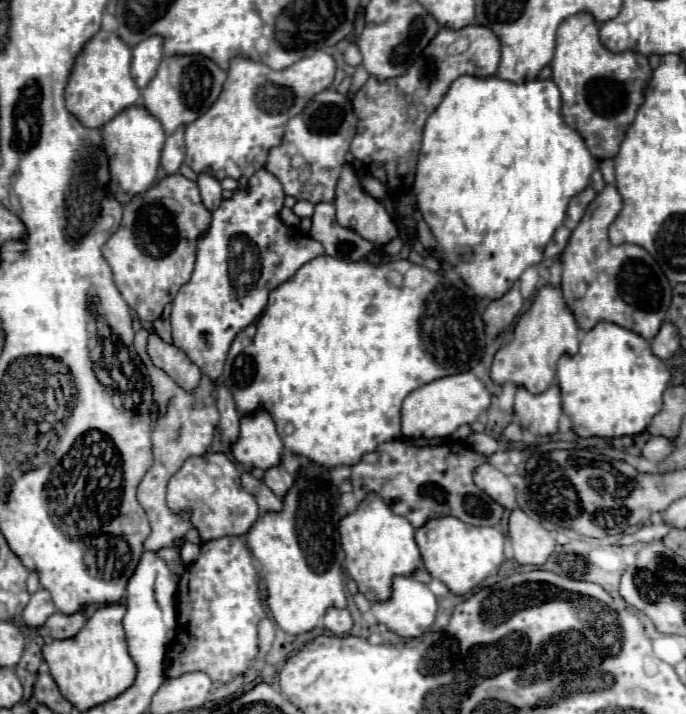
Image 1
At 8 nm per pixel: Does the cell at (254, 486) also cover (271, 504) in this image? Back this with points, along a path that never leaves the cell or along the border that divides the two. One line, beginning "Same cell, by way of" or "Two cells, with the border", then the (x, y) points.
Same cell, by way of (261, 498)

